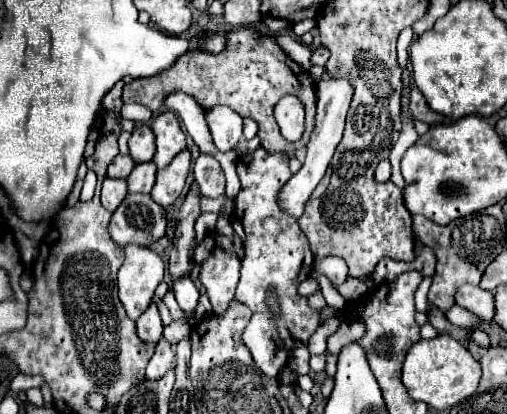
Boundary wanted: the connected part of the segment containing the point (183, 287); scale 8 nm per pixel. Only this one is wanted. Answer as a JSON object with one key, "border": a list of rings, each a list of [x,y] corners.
{"border":[[[190,276],[180,278],[180,280],[174,284],[174,294],[176,294],[178,306],[180,306],[182,312],[186,314],[186,320],[192,320],[192,318],[196,316],[196,306],[198,306],[200,292],[198,292],[198,288],[192,284]]]}

